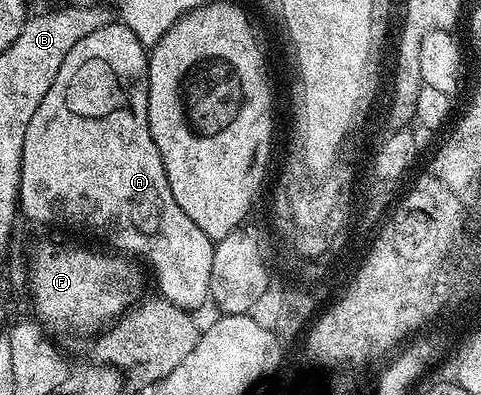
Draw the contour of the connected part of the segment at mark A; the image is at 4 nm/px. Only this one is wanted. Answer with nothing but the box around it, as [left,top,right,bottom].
[18,21,215,313]

